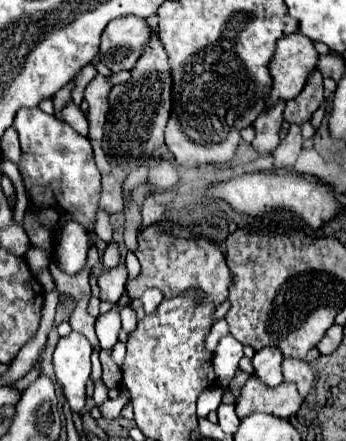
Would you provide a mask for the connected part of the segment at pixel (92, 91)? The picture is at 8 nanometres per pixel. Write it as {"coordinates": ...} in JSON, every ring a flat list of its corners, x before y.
{"coordinates":[[95,76,89,86,85,88,85,100,89,102,87,110,87,120,89,120,89,140,93,146,95,162,101,174,109,172,109,162,105,158,105,152,101,148,101,138,103,138,103,124,105,124,105,114,107,114,107,94,111,90,111,84,107,82,105,76]]}

